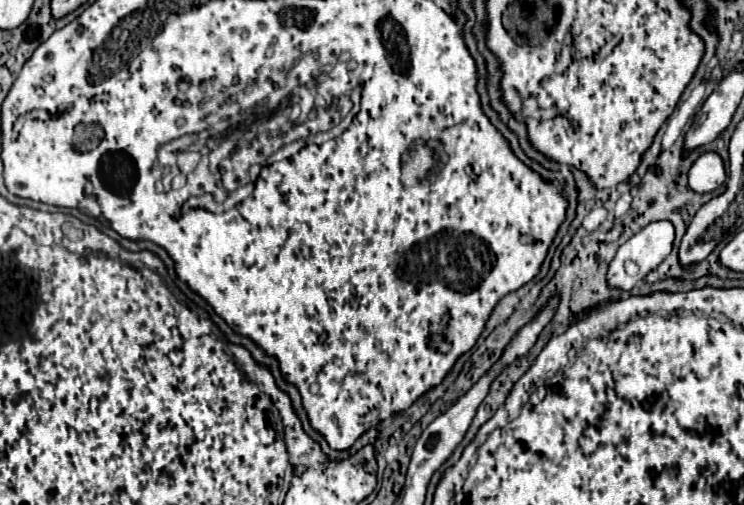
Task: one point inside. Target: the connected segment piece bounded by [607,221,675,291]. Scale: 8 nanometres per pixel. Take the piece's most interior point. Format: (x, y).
(645, 250)

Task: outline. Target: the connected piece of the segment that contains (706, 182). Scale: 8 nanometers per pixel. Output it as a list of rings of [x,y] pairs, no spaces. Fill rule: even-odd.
[[[707,151],[697,157],[689,171],[689,187],[697,193],[715,191],[725,181],[723,159],[717,151]]]

